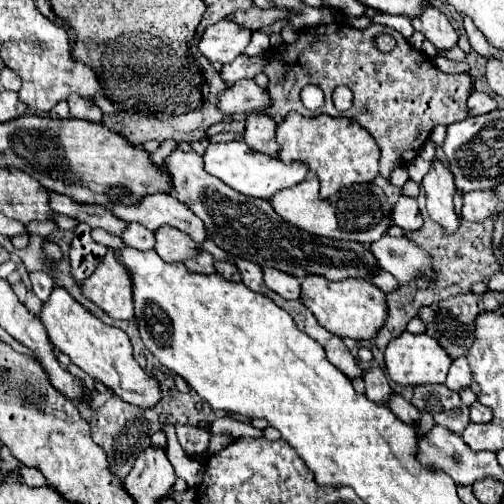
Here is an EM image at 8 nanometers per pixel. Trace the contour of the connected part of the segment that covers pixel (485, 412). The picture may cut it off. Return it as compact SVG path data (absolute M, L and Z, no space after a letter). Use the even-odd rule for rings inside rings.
M475 401L475 405L471 405L471 421L473 423L489 423L493 419L493 411L485 405L481 405L479 401Z

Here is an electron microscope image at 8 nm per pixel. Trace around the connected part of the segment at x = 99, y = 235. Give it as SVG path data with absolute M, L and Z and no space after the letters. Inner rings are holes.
M101 228L92 229L91 233L97 243L105 245L107 248L121 249L123 247L123 241L121 241L120 237L110 234Z

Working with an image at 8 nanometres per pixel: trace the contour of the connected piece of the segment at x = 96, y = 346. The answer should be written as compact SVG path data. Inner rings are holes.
M61 287L53 289L51 297L43 303L39 319L45 325L51 343L59 347L61 353L65 353L87 375L91 375L95 381L101 381L107 389L111 389L119 399L141 409L151 409L161 401L159 379L141 369L141 365L135 361L127 333L123 329L101 323L83 305L79 305L65 289Z

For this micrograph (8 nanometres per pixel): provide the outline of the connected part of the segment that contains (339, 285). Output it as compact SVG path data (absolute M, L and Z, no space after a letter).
M309 275L301 283L301 299L327 331L331 331L333 335L349 337L349 339L357 339L357 341L375 337L377 329L381 329L381 325L385 323L385 317L389 313L389 309L385 305L385 293L365 279L327 281L325 277Z

